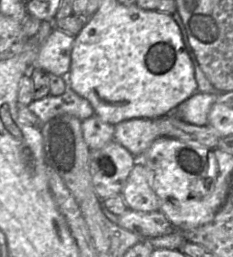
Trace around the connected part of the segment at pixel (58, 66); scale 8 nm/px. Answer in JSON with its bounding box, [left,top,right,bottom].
[33,27,74,76]

